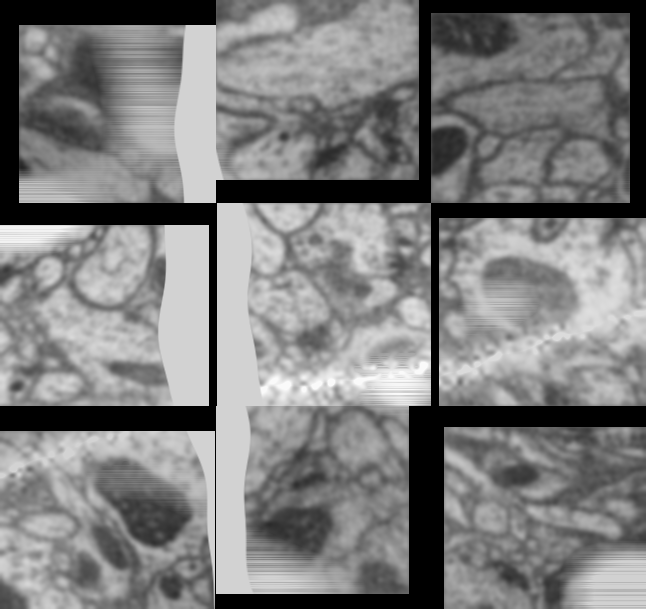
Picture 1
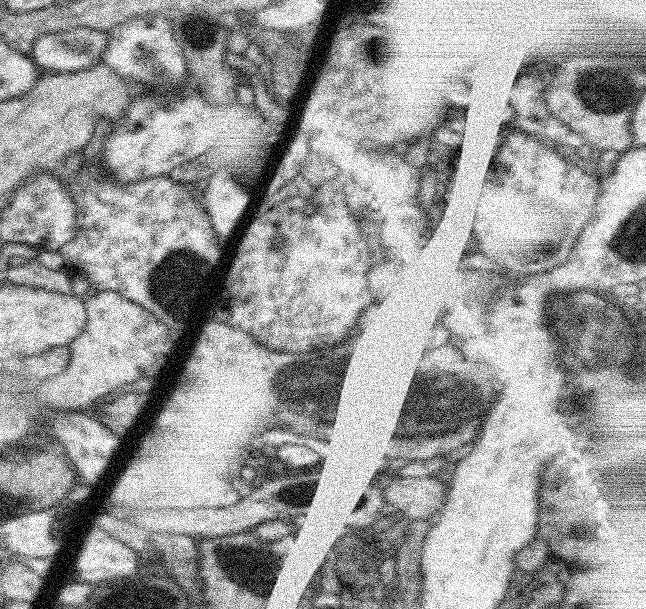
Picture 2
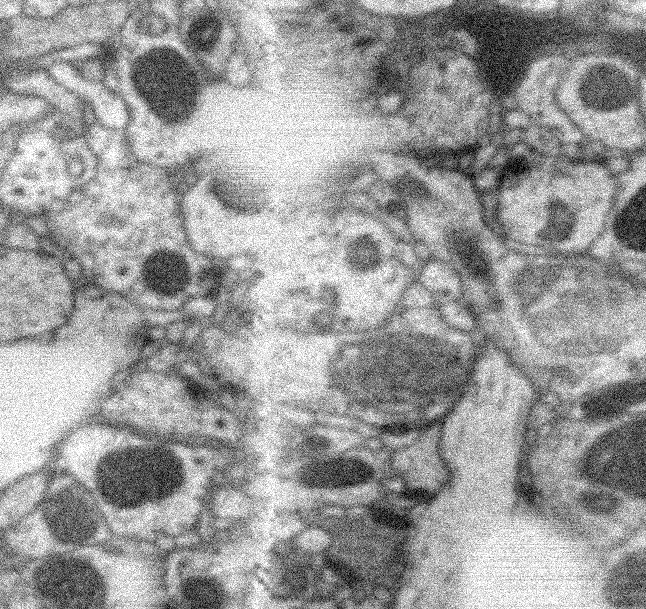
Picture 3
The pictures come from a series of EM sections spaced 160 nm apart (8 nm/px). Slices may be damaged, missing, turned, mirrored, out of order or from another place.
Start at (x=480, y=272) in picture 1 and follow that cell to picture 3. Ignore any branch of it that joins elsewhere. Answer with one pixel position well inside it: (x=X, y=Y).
(x=549, y=204)

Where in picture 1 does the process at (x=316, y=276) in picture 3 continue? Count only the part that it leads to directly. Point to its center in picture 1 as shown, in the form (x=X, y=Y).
(x=352, y=217)

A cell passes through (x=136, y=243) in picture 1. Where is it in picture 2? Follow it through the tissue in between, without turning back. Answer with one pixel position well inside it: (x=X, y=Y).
(x=124, y=340)

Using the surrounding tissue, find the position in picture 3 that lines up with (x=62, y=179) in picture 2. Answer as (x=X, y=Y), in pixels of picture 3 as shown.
(x=66, y=155)

